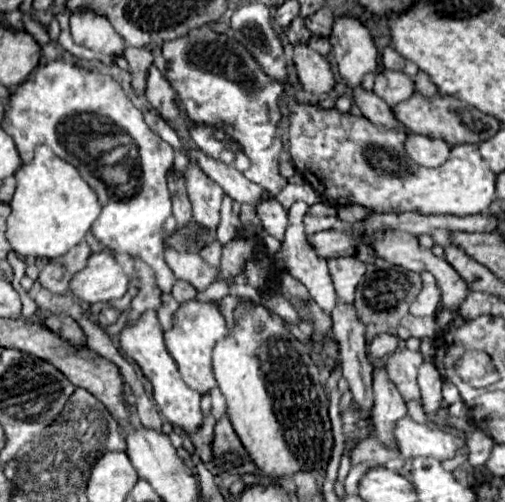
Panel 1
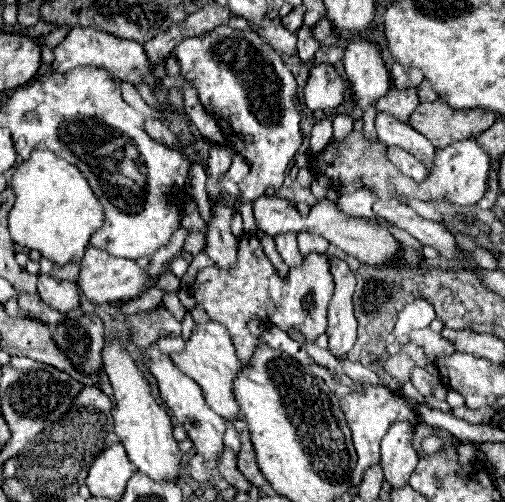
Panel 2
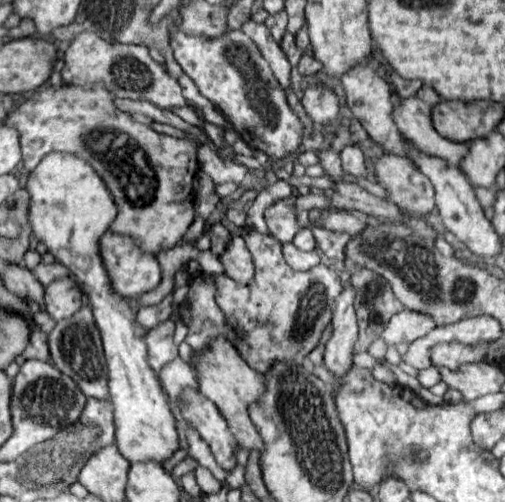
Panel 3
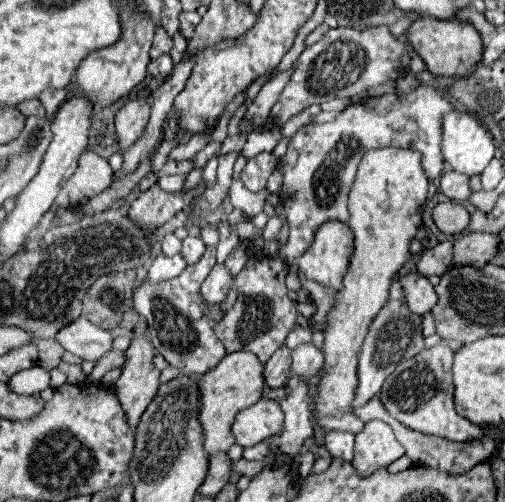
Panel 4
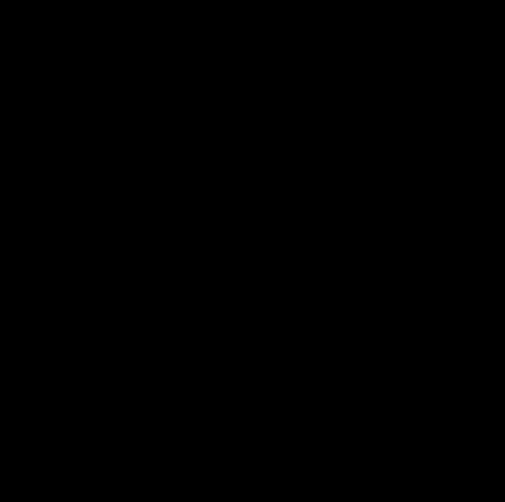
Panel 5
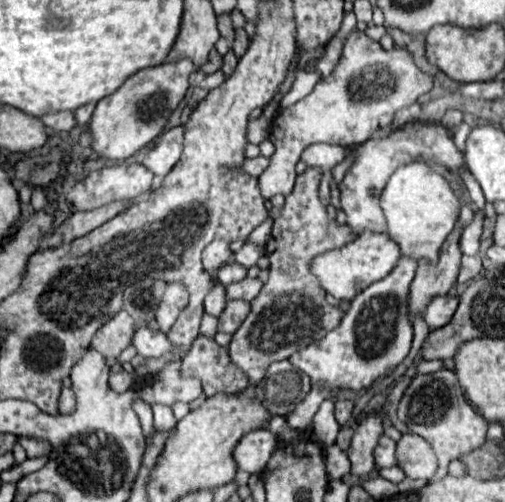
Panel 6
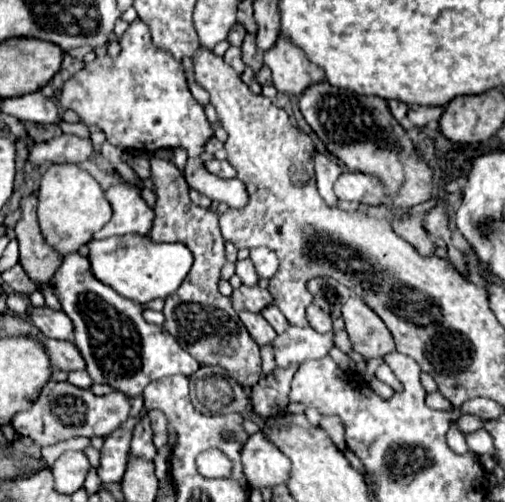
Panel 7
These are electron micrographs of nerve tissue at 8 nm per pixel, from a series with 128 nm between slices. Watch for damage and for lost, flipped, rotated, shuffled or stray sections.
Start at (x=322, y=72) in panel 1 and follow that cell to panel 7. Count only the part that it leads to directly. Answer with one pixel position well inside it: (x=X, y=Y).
(x=327, y=172)

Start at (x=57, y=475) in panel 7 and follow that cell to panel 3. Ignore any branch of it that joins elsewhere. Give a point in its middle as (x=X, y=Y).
(x=105, y=477)

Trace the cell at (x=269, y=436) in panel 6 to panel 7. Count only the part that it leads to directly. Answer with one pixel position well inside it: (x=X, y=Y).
(x=264, y=465)

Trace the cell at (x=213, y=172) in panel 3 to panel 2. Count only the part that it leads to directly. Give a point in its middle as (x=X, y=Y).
(x=238, y=170)

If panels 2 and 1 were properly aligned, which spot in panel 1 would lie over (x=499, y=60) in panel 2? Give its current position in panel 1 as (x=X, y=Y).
(x=498, y=60)

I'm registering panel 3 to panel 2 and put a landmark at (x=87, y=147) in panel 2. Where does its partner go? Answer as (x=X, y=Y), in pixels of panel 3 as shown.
(x=92, y=144)

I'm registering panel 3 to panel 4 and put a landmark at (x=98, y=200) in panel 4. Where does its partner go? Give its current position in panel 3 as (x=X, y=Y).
(x=374, y=204)

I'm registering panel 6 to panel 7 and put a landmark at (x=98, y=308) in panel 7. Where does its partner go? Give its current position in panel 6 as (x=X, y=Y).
(x=392, y=300)

